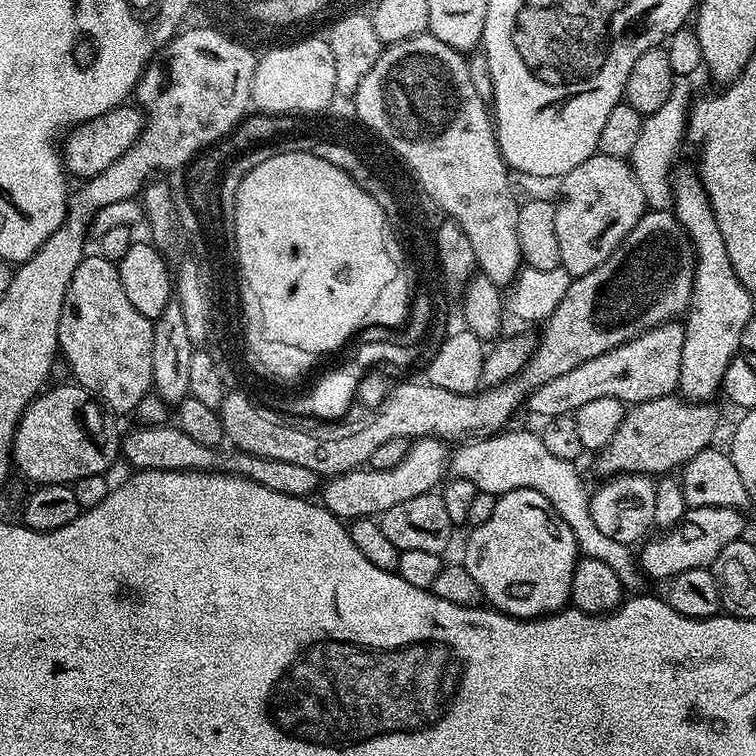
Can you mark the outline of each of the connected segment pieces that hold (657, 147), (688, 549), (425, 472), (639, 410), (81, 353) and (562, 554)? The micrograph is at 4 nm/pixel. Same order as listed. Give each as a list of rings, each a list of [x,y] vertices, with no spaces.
[[[677,76],[674,86],[670,90],[670,98],[666,98],[666,106],[662,106],[662,110],[658,110],[654,114],[644,117],[644,125],[642,126],[642,134],[638,138],[638,142],[634,145],[634,150],[630,157],[632,165],[632,173],[638,178],[638,184],[642,186],[642,194],[644,195],[644,203],[652,210],[668,210],[672,207],[672,178],[674,175],[674,167],[672,163],[676,160],[676,151],[680,148],[680,143],[686,140],[686,131],[688,128],[688,114],[692,111],[694,103],[694,95],[692,96],[693,81],[687,76]]]
[[[689,508],[673,528],[643,541],[638,552],[639,571],[644,571],[646,575],[661,582],[667,582],[673,576],[682,574],[682,570],[711,566],[725,546],[730,546],[730,542],[745,535],[744,515],[738,508]]]
[[[425,436],[411,441],[402,462],[398,462],[398,466],[392,466],[390,470],[365,466],[341,476],[331,477],[323,485],[322,503],[329,512],[345,522],[361,518],[378,518],[386,510],[390,510],[390,506],[399,506],[409,498],[418,498],[418,494],[437,491],[449,472],[449,445],[440,438]]]
[[[676,394],[631,405],[625,411],[622,426],[618,426],[618,434],[614,434],[614,438],[602,451],[595,453],[596,468],[601,472],[601,477],[611,478],[621,472],[642,472],[649,478],[659,478],[675,473],[687,464],[690,458],[694,458],[694,454],[698,454],[715,441],[712,439],[715,438],[716,427],[720,424],[720,412],[714,405],[712,402],[689,402]]]
[[[88,254],[78,266],[78,270],[74,270],[74,278],[70,278],[68,283],[62,306],[62,318],[58,322],[58,352],[72,371],[71,379],[87,392],[91,392],[105,409],[113,408],[116,412],[132,414],[135,413],[138,402],[142,402],[142,398],[149,395],[152,388],[152,325],[153,321],[138,314],[130,298],[126,298],[126,290],[122,290],[119,267],[102,255]]]
[[[538,490],[499,493],[494,514],[471,531],[462,563],[482,586],[485,601],[496,611],[520,620],[534,620],[561,611],[569,603],[578,559],[576,539],[558,510]]]

